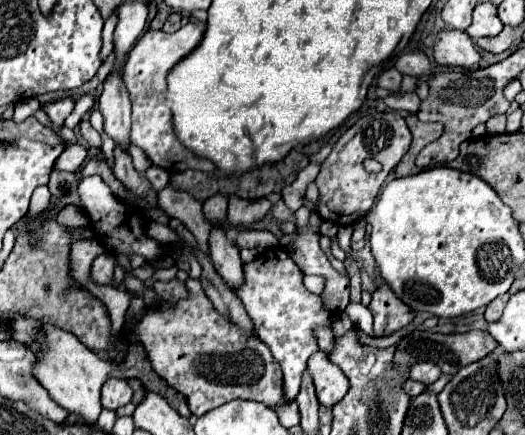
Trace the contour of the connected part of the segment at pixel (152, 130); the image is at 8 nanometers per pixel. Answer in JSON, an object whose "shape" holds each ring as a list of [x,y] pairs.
{"shape":[[[188,22],[186,26],[172,34],[148,28],[130,50],[124,66],[124,84],[132,96],[132,130],[130,130],[132,144],[142,148],[154,166],[160,166],[170,174],[184,172],[188,168],[202,172],[214,170],[212,162],[194,156],[184,144],[180,144],[172,130],[172,112],[166,106],[166,74],[178,60],[182,60],[188,52],[192,52],[198,46],[202,34],[204,22]]]}

